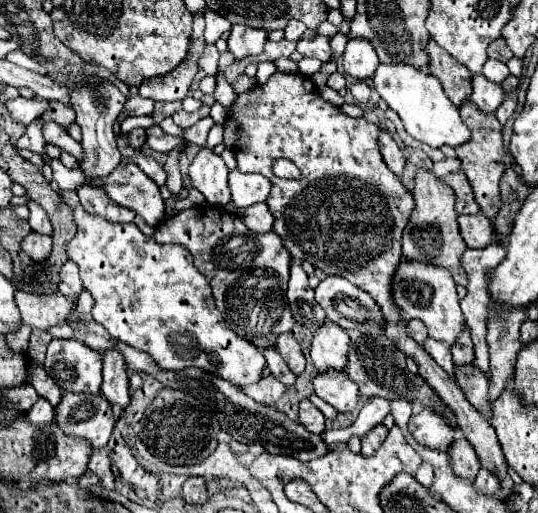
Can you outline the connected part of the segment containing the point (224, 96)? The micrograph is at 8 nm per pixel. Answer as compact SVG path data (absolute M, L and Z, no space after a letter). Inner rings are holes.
M217 75L217 89L215 89L215 93L213 93L213 97L215 97L215 101L219 101L223 107L231 107L233 105L233 101L235 101L235 97L237 97L237 93L233 91L233 87L225 81L225 77L223 75Z

